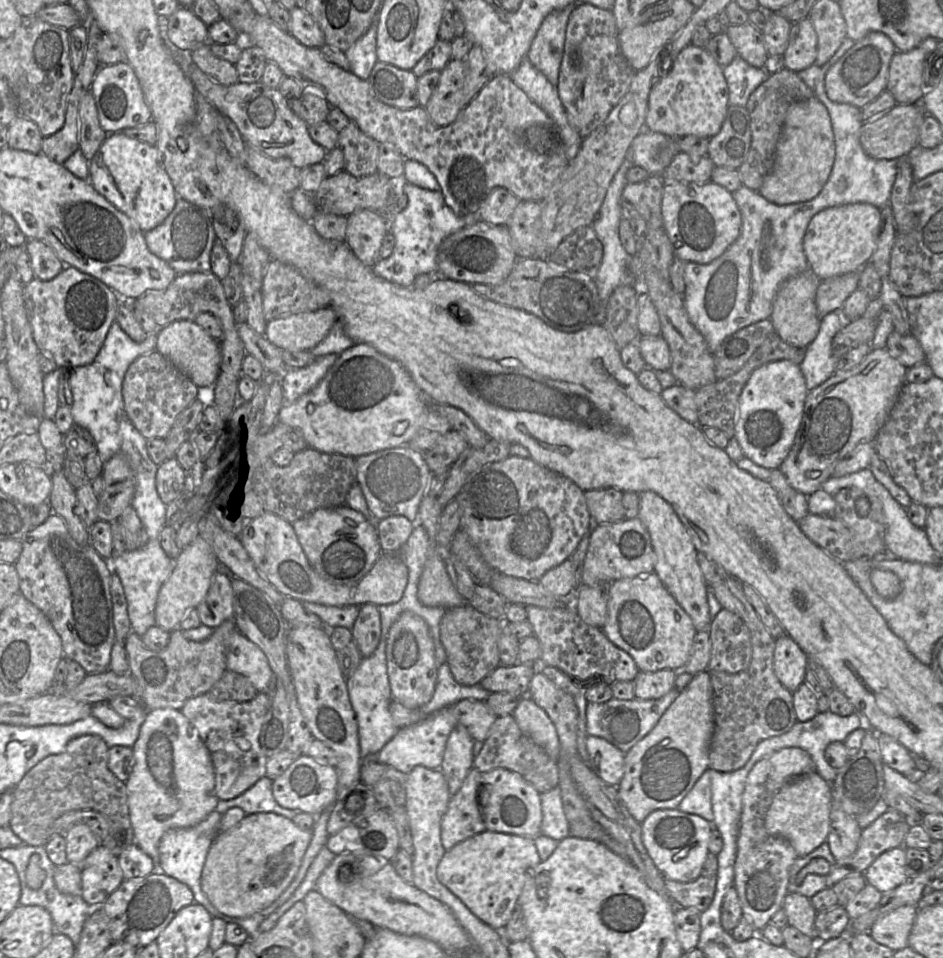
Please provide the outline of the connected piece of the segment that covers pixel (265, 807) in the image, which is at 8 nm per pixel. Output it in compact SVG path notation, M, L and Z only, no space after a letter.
M267 776L261 777L254 785L241 795L230 800L219 800L215 810L220 814L229 808L241 808L247 815L254 813L277 813L293 819L300 810L284 808L277 803L272 792L272 780Z

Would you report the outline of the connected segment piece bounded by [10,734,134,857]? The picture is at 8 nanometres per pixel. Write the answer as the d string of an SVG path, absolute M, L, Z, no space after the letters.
M86 734L69 741L64 752L50 755L34 766L13 789L10 827L24 844L45 846L53 837L52 825L62 814L72 810L90 809L102 813L109 821L108 835L100 844L115 856L134 843L134 832L129 819L129 807L125 782L119 780L108 768L106 742L97 735Z

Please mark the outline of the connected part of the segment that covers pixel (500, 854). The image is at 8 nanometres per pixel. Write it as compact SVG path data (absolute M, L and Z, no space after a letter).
M485 830L447 850L436 874L437 879L476 917L497 930L509 922L523 889L527 870L540 862L534 838Z

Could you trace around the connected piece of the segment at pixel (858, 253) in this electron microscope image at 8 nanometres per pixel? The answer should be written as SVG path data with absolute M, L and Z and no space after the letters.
M854 203L818 212L810 221L803 249L812 271L820 280L860 269L871 261L881 224L881 210L871 204Z

